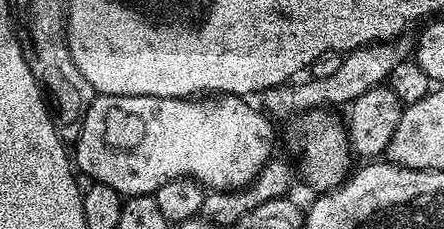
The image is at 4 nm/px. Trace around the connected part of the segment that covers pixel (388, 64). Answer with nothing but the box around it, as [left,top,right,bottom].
[263,42,403,122]

